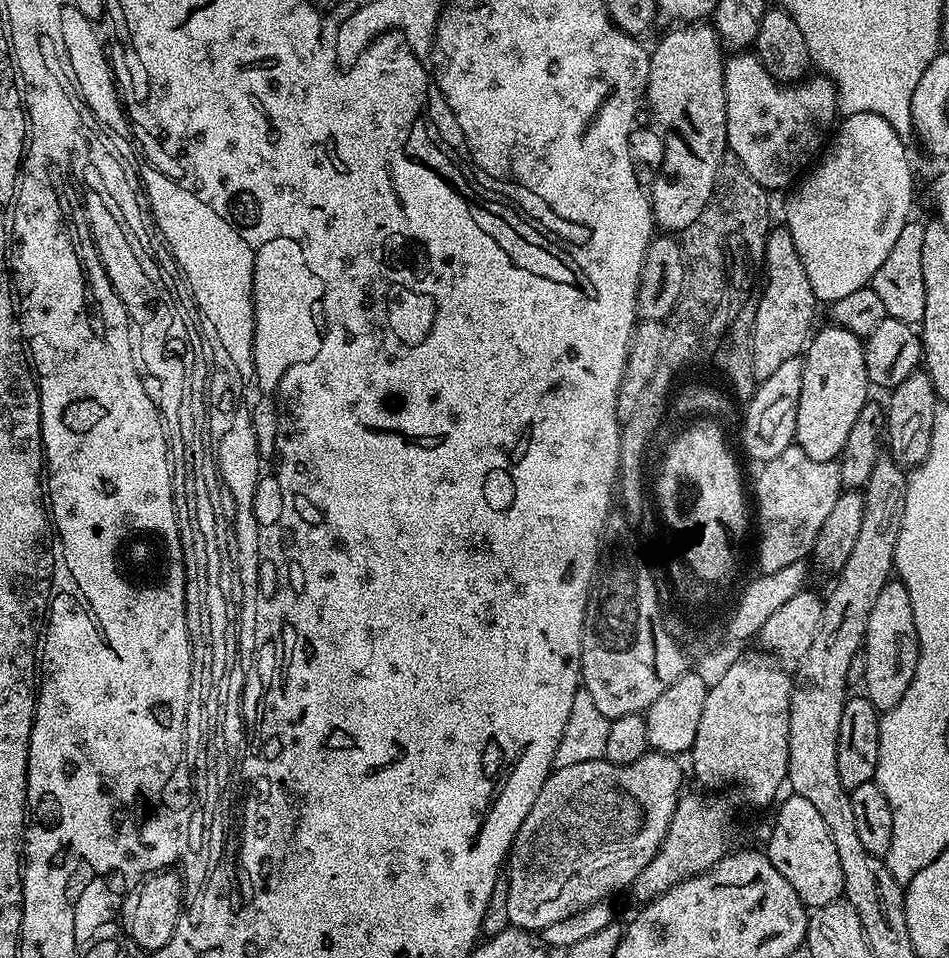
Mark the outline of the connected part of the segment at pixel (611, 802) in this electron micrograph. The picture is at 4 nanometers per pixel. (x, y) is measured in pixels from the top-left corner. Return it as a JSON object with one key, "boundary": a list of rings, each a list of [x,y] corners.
{"boundary":[[[649,750],[644,755],[629,764],[611,764],[605,759],[579,762],[572,766],[563,767],[548,773],[546,782],[542,782],[542,790],[538,790],[538,798],[534,798],[534,806],[530,806],[530,814],[520,825],[518,834],[512,840],[512,847],[508,850],[506,857],[506,877],[509,882],[507,891],[507,913],[509,922],[513,928],[522,928],[525,932],[539,933],[541,929],[560,923],[571,915],[600,901],[607,901],[611,892],[619,888],[627,889],[635,884],[638,874],[642,874],[644,867],[654,858],[654,854],[660,849],[662,838],[666,838],[666,830],[670,826],[670,818],[674,814],[676,804],[679,802],[684,784],[684,772],[675,755],[667,752]]]}

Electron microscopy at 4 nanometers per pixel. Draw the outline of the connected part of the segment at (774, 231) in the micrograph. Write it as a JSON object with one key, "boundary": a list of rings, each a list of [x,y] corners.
{"boundary":[[[786,226],[773,227],[766,238],[764,263],[762,265],[762,280],[765,280],[764,293],[760,301],[755,301],[754,314],[754,370],[757,381],[770,378],[774,370],[778,370],[789,358],[800,356],[813,335],[812,319],[816,316],[818,301],[815,290],[810,286],[810,278],[806,278],[806,266],[802,266],[802,258],[794,246],[794,238]]]}

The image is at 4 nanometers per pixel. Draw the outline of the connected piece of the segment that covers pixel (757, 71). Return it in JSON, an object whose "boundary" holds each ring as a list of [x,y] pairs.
{"boundary":[[[748,50],[737,51],[732,57],[729,55],[725,59],[724,89],[728,152],[736,155],[735,163],[748,172],[750,178],[754,178],[754,182],[761,184],[765,190],[784,188],[804,167],[807,169],[821,155],[825,147],[824,139],[827,138],[828,131],[830,136],[837,123],[836,88],[827,76],[812,74],[799,82],[781,82],[774,79],[766,70],[766,66],[762,66],[760,59]]]}

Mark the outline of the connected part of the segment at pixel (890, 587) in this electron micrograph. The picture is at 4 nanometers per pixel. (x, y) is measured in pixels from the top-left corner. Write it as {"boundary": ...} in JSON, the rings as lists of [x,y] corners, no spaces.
{"boundary":[[[893,578],[886,586],[882,586],[882,594],[878,594],[874,610],[870,610],[870,622],[866,626],[862,651],[866,658],[863,695],[868,697],[877,712],[889,712],[891,708],[898,706],[898,702],[902,702],[902,694],[906,694],[906,686],[910,686],[914,678],[920,657],[918,630],[914,626],[910,594],[899,579]]]}

